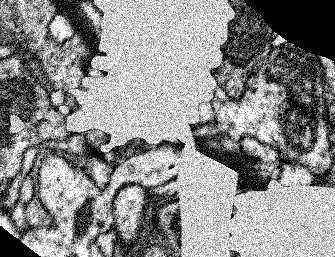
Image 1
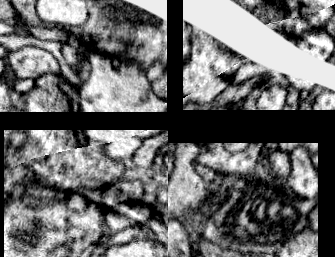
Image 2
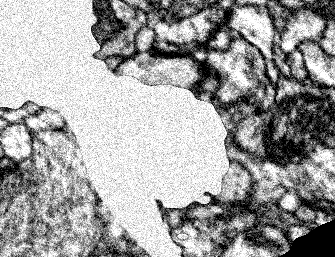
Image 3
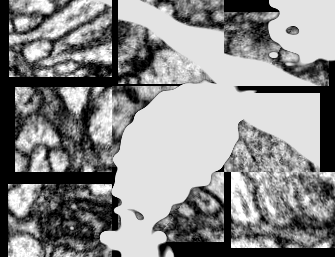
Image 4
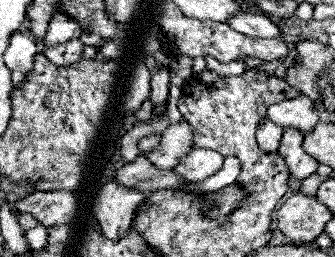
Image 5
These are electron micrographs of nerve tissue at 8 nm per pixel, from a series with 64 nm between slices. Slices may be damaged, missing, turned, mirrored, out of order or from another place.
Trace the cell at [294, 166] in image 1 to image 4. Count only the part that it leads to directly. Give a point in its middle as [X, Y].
[75, 96]

